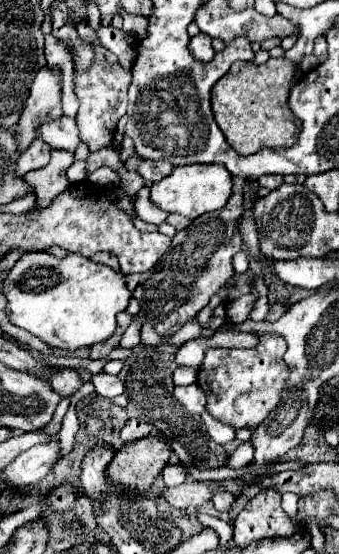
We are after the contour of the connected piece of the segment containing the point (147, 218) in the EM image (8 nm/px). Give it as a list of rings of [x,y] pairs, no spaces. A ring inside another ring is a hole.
[[[144,186],[137,193],[137,200],[134,203],[134,210],[137,216],[143,221],[155,224],[157,226],[160,225],[160,223],[163,223],[169,215],[167,212],[161,210],[151,202],[150,188],[147,186]]]

